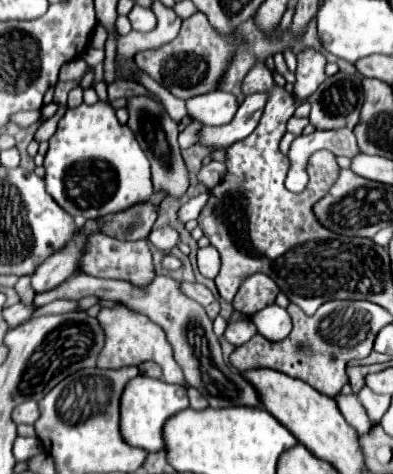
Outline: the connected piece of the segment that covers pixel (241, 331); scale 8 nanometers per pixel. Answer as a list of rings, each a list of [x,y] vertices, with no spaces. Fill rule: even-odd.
[[[242,320],[236,324],[228,324],[228,342],[248,342],[256,334],[256,326],[250,320]]]

